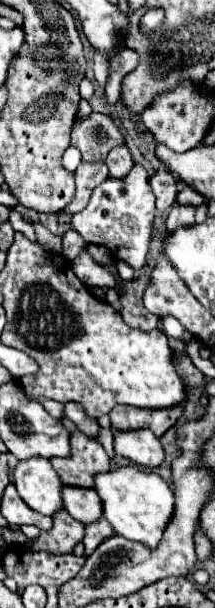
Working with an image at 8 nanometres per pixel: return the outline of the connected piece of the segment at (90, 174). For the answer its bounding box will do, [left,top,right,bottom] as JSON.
[64,162,108,214]

